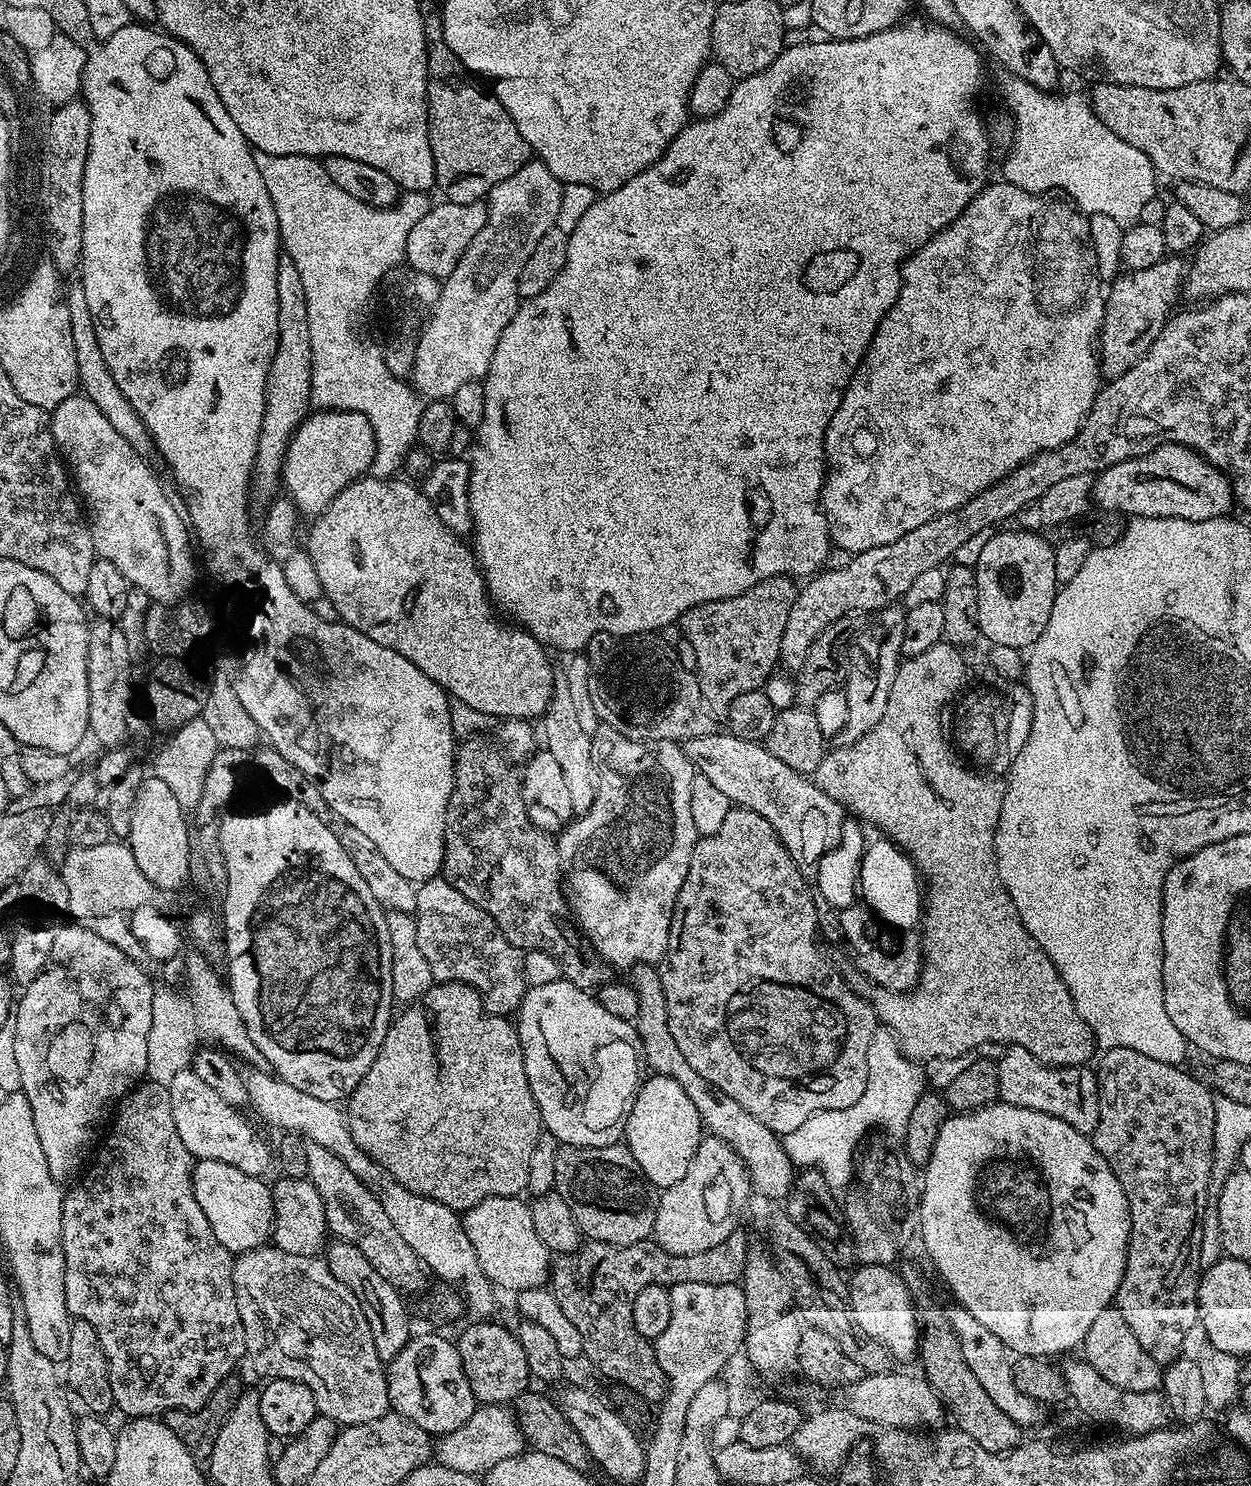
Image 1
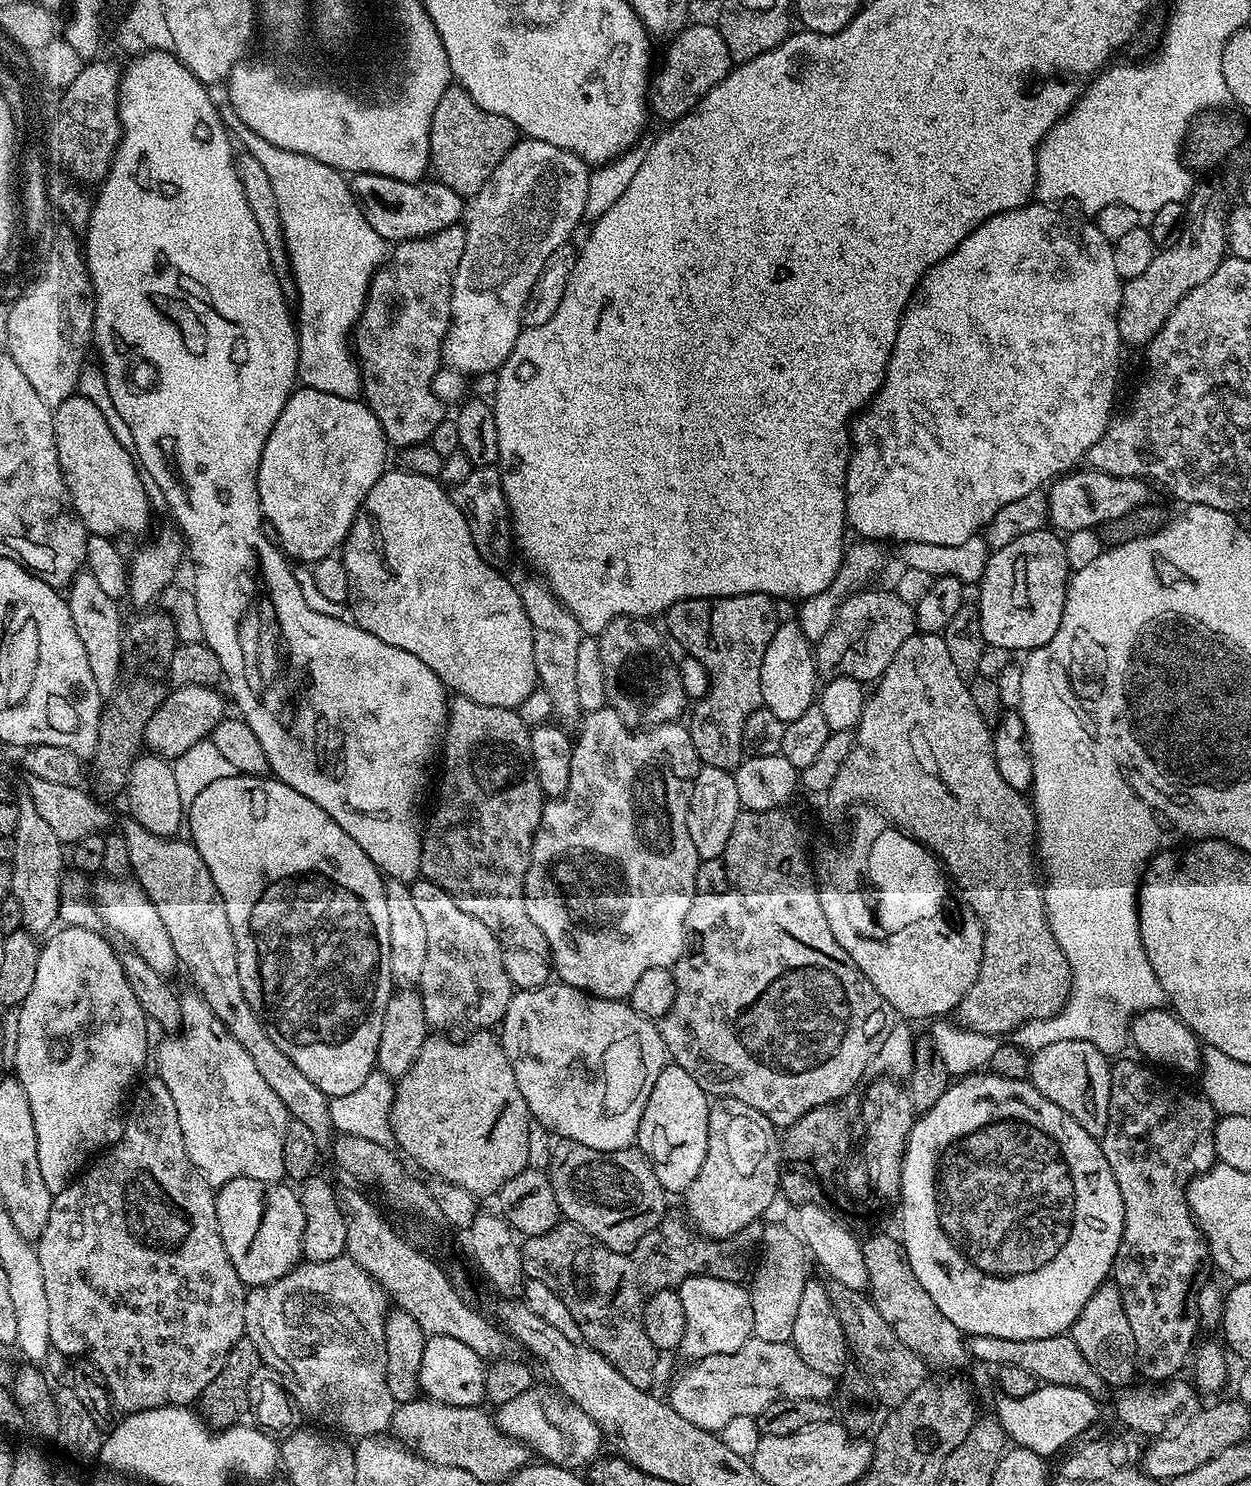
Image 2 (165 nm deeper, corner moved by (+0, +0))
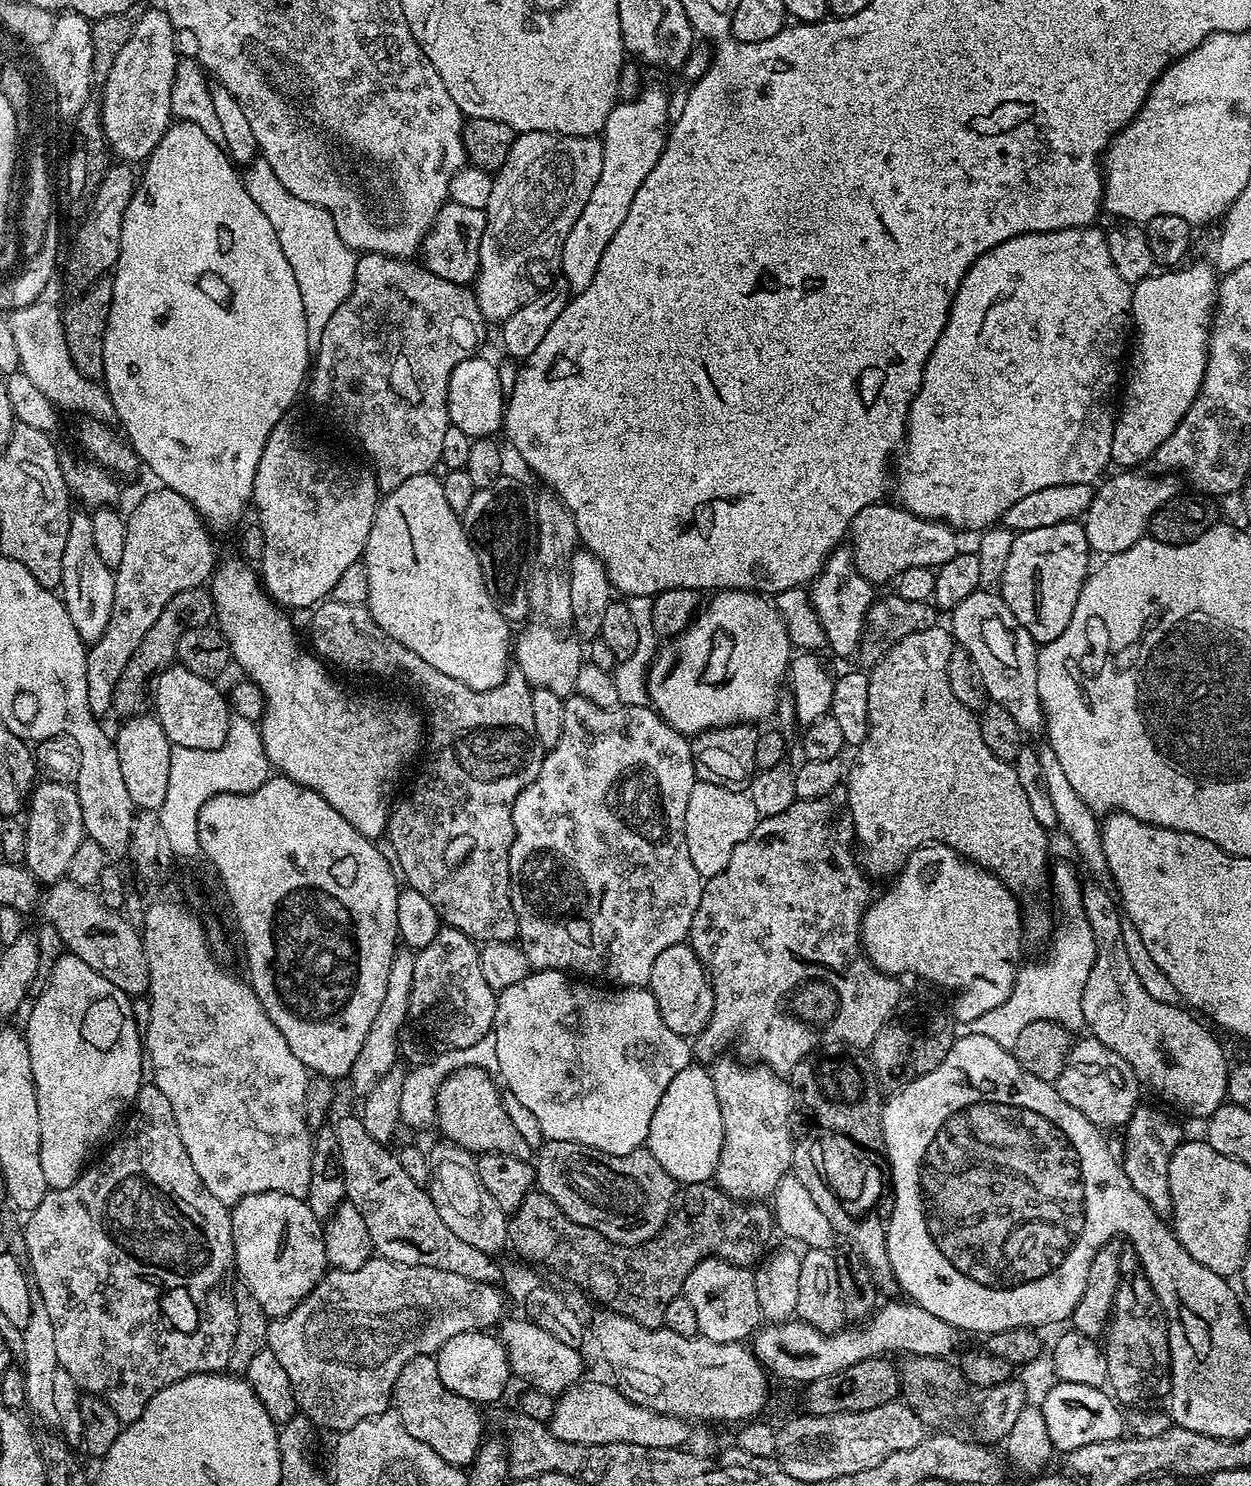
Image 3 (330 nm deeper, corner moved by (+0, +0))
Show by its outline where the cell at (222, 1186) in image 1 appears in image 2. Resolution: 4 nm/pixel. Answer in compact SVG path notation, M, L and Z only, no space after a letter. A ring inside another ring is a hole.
M234 1178L215 1189L222 1246L226 1246L226 1254L230 1254L234 1270L238 1270L238 1278L249 1289L274 1282L301 1263L306 1214L297 1189L286 1185Z

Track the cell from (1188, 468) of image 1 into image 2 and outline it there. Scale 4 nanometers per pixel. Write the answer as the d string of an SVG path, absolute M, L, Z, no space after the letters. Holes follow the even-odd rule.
M1073 470L1051 481L1047 489L1048 524L1057 533L1067 534L1087 528L1099 529L1100 525L1114 518L1122 518L1122 514L1130 514L1130 510L1149 503L1150 485L1143 478L1126 478L1095 470L1080 471Z

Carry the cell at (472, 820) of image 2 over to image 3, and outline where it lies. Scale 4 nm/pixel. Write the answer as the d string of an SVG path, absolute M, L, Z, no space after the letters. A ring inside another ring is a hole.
M328 598L318 604L313 609L312 614L310 638L313 645L311 644L311 647L318 656L327 661L329 665L337 664L338 667L345 668L348 672L354 671L355 668L364 668L368 674L394 678L414 693L424 706L422 710L426 719L426 756L428 752L428 760L405 800L401 804L399 801L391 809L390 823L387 830L387 835L392 836L392 850L397 860L395 860L395 863L399 873L402 876L404 874L407 887L418 890L418 894L422 894L422 898L426 898L426 902L430 902L430 906L434 906L437 916L447 927L462 930L462 934L471 936L477 942L487 942L489 940L494 942L515 941L520 935L520 927L512 905L510 854L512 853L512 843L516 837L514 822L512 821L512 807L516 799L532 785L534 778L538 778L538 770L542 766L546 755L545 749L540 746L539 738L534 734L534 702L532 701L534 690L532 686L526 682L526 678L521 672L512 670L509 671L508 676L501 684L494 686L494 690L470 690L470 686L466 686L462 682L454 682L454 678L442 674L442 670L434 670L434 666L430 666L430 662L422 662L422 658L418 658L418 654L414 654L414 650L406 650L406 646L402 646L402 642L385 636L364 604L347 604Z

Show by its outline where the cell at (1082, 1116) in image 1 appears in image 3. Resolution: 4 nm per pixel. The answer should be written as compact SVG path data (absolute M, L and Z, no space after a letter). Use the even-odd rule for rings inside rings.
M1085 1038L1071 1045L1068 1057L1062 1066L1062 1072L1054 1082L1058 1094L1074 1110L1086 1114L1090 1122L1101 1130L1108 1128L1123 1129L1134 1110L1141 1103L1140 1088L1142 1081L1136 1076L1135 1070L1119 1057L1114 1050L1108 1049L1102 1042L1093 1038Z

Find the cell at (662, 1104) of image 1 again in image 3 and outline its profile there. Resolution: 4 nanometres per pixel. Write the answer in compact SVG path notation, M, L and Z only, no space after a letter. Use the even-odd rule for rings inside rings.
M699 1062L690 1063L686 1070L678 1070L678 1074L674 1074L670 1086L666 1086L666 1094L662 1094L662 1102L658 1102L658 1110L654 1110L654 1118L650 1118L647 1150L654 1154L654 1158L658 1158L658 1166L662 1166L662 1170L666 1170L666 1174L670 1174L677 1185L703 1184L716 1175L723 1141L722 1110L718 1094L714 1094L712 1073L708 1068L704 1069Z

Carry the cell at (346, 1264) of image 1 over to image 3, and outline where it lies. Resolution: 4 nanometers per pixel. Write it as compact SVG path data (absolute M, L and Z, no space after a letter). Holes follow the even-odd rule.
M409 1355L402 1366L402 1374L398 1374L392 1391L394 1410L400 1415L402 1426L406 1426L406 1430L414 1438L418 1438L418 1442L426 1442L426 1446L435 1450L443 1460L457 1466L471 1465L485 1439L483 1426L471 1412L474 1405L471 1400L442 1386L435 1355L419 1355Z

